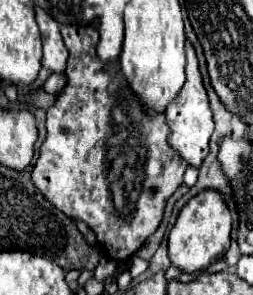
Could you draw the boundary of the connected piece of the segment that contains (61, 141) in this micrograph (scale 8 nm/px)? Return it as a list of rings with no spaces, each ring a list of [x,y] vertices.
[[[60,24],[60,34],[70,52],[66,66],[68,82],[58,94],[54,106],[48,108],[48,136],[34,164],[32,182],[60,212],[88,224],[96,234],[98,244],[112,260],[124,262],[132,258],[144,246],[146,238],[156,232],[162,220],[164,204],[182,184],[188,164],[180,162],[180,158],[176,158],[176,150],[168,146],[168,124],[164,114],[144,118],[144,106],[136,102],[136,96],[128,90],[128,82],[124,82],[124,76],[120,74],[120,62],[102,62],[98,58],[94,50],[98,44],[96,24]]]

